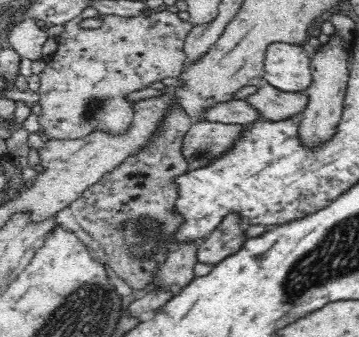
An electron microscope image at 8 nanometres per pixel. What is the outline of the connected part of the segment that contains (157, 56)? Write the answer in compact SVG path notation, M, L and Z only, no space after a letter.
M88 7L80 14L77 14L72 20L69 20L67 23L64 23L64 31L55 37L57 43L57 51L47 59L47 65L45 69L38 74L40 78L40 87L37 91L40 95L39 104L41 105L41 115L38 116L40 131L39 133L44 137L44 139L56 139L56 140L66 140L66 139L75 139L82 138L84 136L88 136L88 134L92 134L94 130L103 130L108 134L122 134L122 132L126 132L128 128L130 128L130 124L132 124L132 116L134 114L134 107L132 107L133 102L128 100L128 94L132 94L132 92L136 92L136 90L142 90L142 88L148 88L150 84L154 84L154 82L160 82L164 80L164 78L172 78L175 76L179 76L180 72L185 68L187 62L187 56L183 51L183 46L185 43L185 38L188 36L190 29L193 27L189 21L182 21L178 17L178 13L172 13L167 9L162 11L155 12L152 9L148 9L147 11L142 11L140 14L132 15L132 16L116 16L112 14L104 14L103 23L97 29L82 29L78 26L82 20L86 20L86 18L94 18L94 16L98 16L99 12L92 7Z

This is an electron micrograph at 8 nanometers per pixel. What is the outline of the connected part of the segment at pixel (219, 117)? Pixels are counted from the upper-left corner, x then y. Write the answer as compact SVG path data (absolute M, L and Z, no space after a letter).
M242 99L219 102L203 112L204 121L224 124L249 125L251 122L259 121L262 117L256 108Z

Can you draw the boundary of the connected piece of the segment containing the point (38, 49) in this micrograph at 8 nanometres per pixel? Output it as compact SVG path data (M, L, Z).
M33 18L15 23L6 30L8 44L21 56L31 61L44 59L42 47L48 37L45 28L41 28Z

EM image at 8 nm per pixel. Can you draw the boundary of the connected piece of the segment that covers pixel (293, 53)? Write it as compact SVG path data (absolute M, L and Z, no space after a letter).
M272 42L264 59L265 82L284 92L302 92L312 84L310 52L302 45Z

